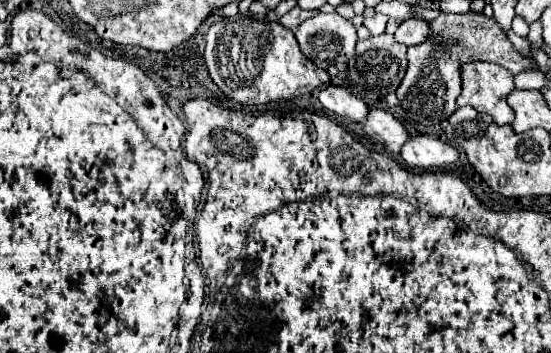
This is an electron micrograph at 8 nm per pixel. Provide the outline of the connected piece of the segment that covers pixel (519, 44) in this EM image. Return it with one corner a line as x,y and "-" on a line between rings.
509,30
506,33
508,39
512,42
514,45
514,48
519,52
522,53
522,55
533,59
532,54
531,54
531,47
529,44
529,41
527,39
522,39
522,37
518,37
514,31

